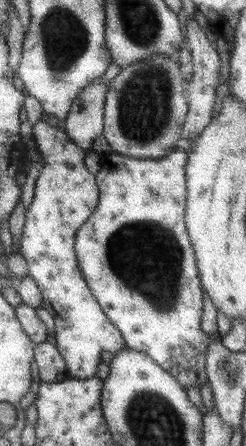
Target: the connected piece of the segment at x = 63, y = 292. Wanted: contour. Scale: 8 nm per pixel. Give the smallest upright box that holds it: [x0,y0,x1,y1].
[22,117,128,379]

